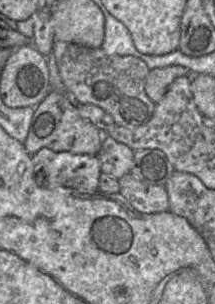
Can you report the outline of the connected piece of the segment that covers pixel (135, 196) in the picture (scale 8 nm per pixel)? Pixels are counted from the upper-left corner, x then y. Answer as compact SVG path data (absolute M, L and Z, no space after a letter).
M130 173L120 179L119 193L138 212L154 214L169 211L169 198L164 185L148 185Z

